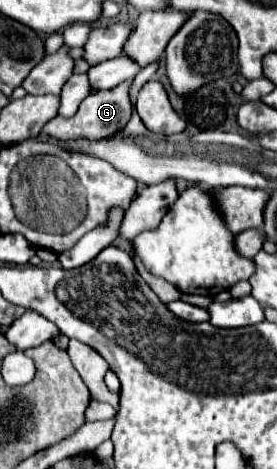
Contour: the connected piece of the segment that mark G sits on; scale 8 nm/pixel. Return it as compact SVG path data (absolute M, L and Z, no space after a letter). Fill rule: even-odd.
M125 81L109 91L93 91L91 95L87 95L83 99L83 103L79 105L77 113L71 119L63 119L63 117L55 117L51 119L41 135L49 137L49 139L59 139L59 141L77 141L77 139L87 139L87 141L103 141L109 139L113 135L117 135L131 119L131 99L129 99L129 87L131 81Z

